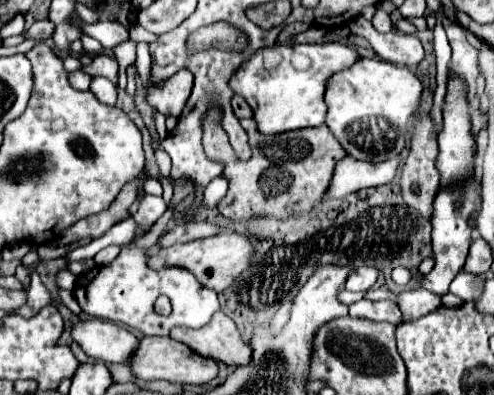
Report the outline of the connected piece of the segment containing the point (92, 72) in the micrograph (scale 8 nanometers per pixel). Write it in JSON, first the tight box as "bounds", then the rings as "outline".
{"bounds":[81,52,118,87],"outline":[[[101,52],[88,66],[82,66],[81,70],[90,76],[107,77],[115,87],[118,84],[118,64],[108,54]]]}

